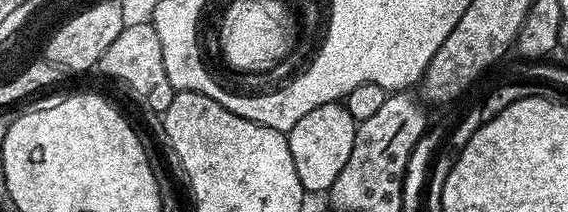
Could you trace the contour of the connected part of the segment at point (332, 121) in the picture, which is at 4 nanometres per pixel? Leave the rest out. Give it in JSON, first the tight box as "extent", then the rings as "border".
{"extent":[288,102,358,193],"border":[[[341,102],[315,106],[308,114],[303,114],[299,122],[288,132],[291,146],[291,159],[295,161],[295,174],[299,174],[299,182],[306,193],[328,193],[329,187],[339,178],[339,170],[351,158],[351,146],[355,146],[355,134],[358,122]]]}

